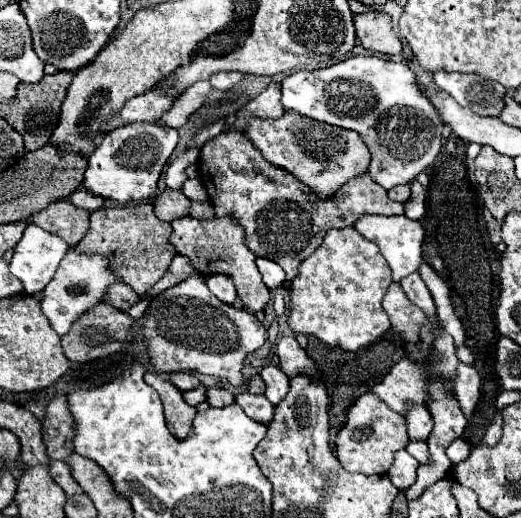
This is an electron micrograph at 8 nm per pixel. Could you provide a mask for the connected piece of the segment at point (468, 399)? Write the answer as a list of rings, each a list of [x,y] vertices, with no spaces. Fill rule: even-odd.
[[[460,363],[458,365],[458,379],[456,379],[456,387],[454,387],[454,395],[460,403],[460,409],[464,413],[464,417],[470,421],[474,415],[474,409],[480,401],[480,375],[474,367]]]

